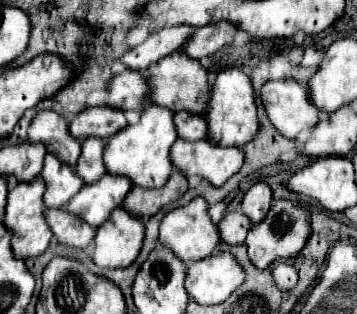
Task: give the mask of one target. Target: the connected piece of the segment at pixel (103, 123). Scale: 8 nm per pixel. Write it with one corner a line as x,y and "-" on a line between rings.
91,107
75,115
75,119
69,123
69,133
77,141
83,141
87,137
107,141
125,125
127,121
123,117
123,111
113,111
111,107

